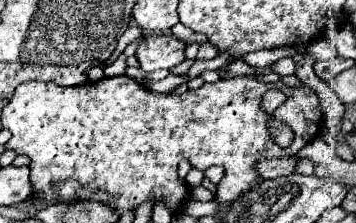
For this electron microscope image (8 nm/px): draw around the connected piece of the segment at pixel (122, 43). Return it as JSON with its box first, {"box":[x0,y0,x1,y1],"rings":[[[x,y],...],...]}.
{"box":[107,26,142,64],"rings":[[[129,26],[129,28],[125,31],[124,35],[120,37],[118,40],[118,45],[114,51],[114,53],[107,60],[108,64],[113,63],[118,56],[124,51],[127,45],[132,43],[132,41],[136,40],[142,36],[142,30],[137,26]]]}

